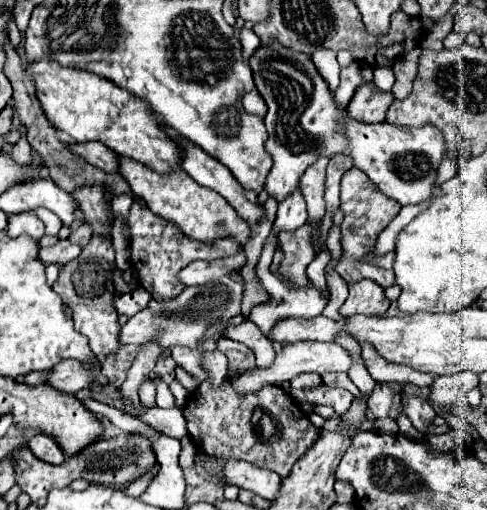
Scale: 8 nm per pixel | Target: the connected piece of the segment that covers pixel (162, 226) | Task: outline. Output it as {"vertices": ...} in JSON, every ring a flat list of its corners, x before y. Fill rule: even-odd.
{"vertices":[[133,201,125,223,129,227,129,237,131,237,129,253,137,281,159,301,169,301,171,297,177,297,185,289,185,285,177,279,177,273,179,269,187,267,191,261,221,259,227,255,235,255,239,251,239,247,235,245,235,241,231,241,231,237,223,237,223,241,215,241,215,245,203,245,195,239,189,239,187,235,181,233,181,229,175,223,153,215,147,207,141,205,141,201]]}

